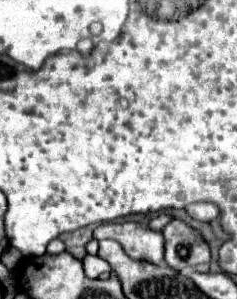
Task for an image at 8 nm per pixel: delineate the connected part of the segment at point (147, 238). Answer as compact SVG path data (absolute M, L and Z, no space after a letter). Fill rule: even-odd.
M136 222L124 224L102 224L94 230L96 240L116 240L124 252L140 262L150 262L156 266L164 264L164 238L160 232L142 228Z

